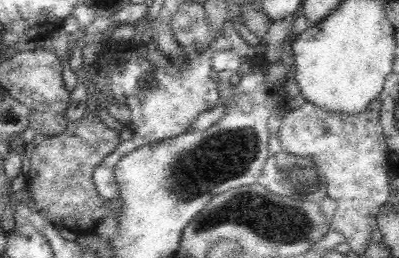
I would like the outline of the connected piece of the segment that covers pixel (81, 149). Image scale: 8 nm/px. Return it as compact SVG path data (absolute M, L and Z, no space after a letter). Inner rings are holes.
M85 114L81 120L69 122L65 132L55 138L45 138L31 154L31 172L27 174L29 204L57 228L67 228L75 234L95 232L107 216L117 216L123 208L121 200L103 198L93 182L95 168L105 164L121 146L123 136L105 126L97 116Z

